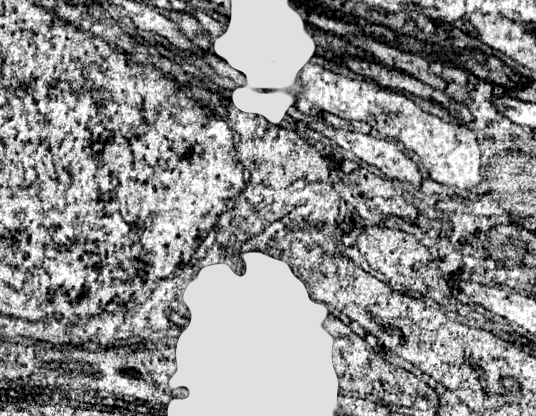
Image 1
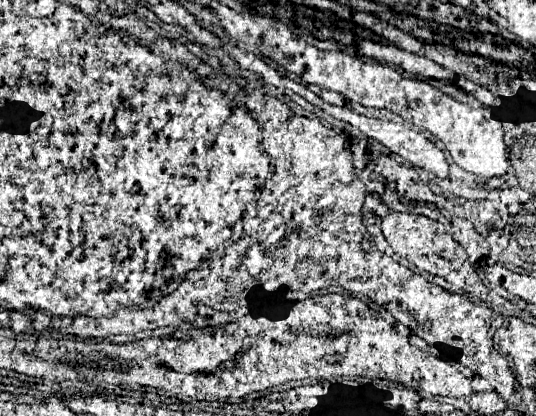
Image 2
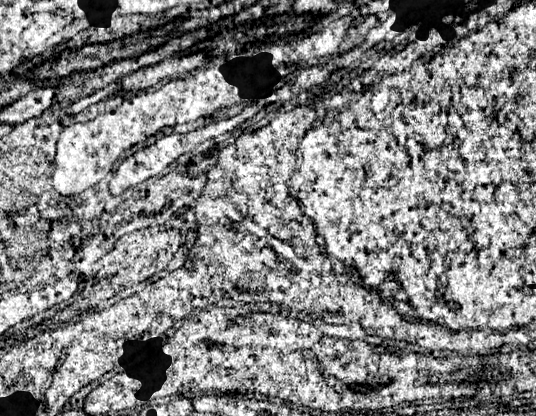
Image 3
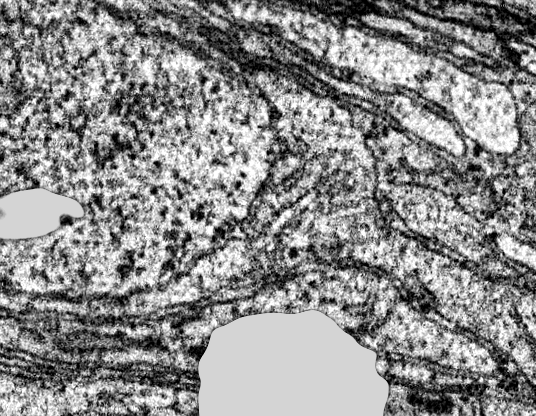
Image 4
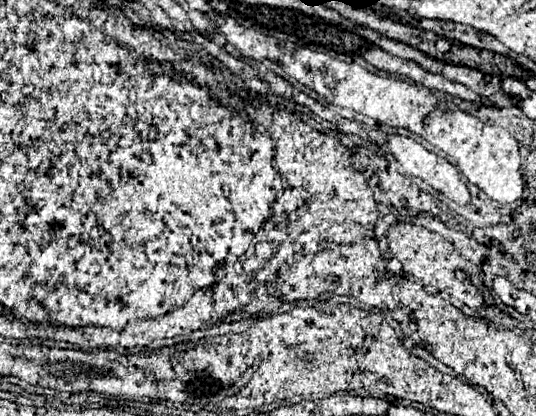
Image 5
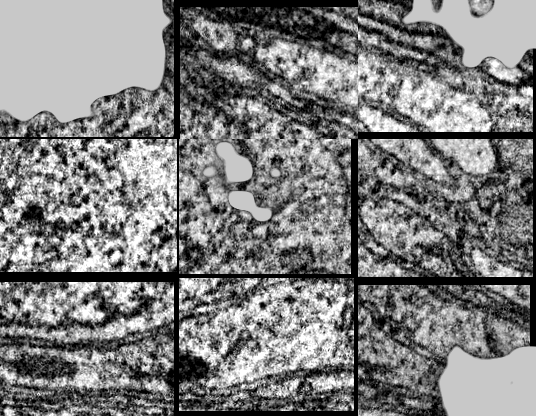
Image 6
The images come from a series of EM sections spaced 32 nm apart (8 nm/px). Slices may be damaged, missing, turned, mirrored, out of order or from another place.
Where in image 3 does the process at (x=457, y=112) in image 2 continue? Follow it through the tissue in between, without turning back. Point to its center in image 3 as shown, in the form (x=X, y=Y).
(x=84, y=154)

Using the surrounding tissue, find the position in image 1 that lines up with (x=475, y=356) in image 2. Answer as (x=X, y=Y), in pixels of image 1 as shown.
(x=446, y=370)

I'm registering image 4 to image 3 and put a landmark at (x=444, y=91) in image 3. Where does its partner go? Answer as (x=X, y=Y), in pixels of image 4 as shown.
(x=126, y=57)

